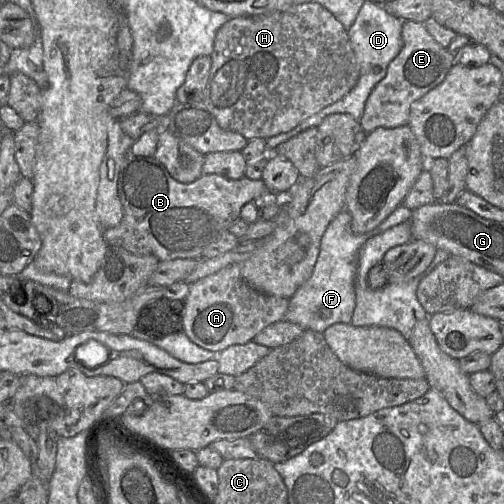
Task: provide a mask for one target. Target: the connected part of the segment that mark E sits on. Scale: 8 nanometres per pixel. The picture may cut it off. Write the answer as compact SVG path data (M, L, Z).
M407 20L402 26L402 48L387 67L385 77L368 96L359 120L366 134L376 128L396 128L408 124L411 104L438 86L455 61L427 31L424 23Z

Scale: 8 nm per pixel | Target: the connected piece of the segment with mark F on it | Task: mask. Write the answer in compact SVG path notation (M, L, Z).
M398 206L373 230L353 234L350 230L351 215L343 209L327 226L320 242L320 251L311 276L289 299L285 320L302 328L323 333L337 323L350 323L356 305L355 276L359 252L371 237L410 220L412 210Z

